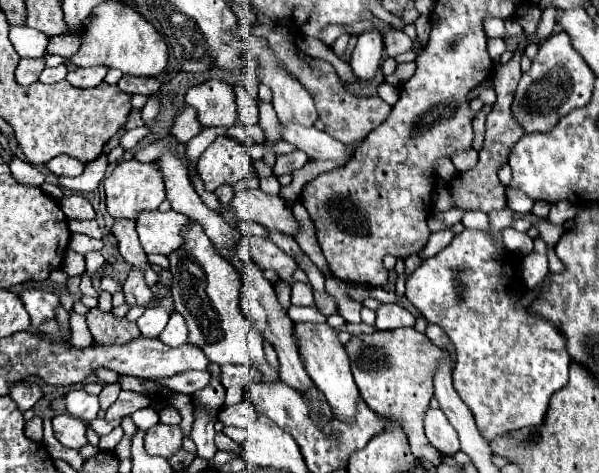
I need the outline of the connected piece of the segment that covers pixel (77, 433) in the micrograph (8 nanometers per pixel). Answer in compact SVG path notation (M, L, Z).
M64 413L64 415L56 415L52 417L52 427L54 427L54 437L64 445L64 447L72 447L72 449L80 449L84 447L86 441L86 425L82 421L78 421L76 417Z

